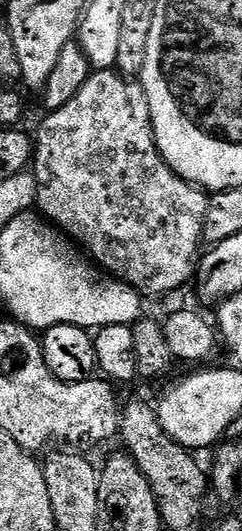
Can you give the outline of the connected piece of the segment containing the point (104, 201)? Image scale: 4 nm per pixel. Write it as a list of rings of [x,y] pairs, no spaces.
[[[98,69],[90,72],[87,83],[83,83],[83,87],[79,87],[79,91],[75,94],[75,99],[71,99],[71,103],[52,110],[48,116],[49,118],[38,127],[37,133],[35,132],[35,148],[31,162],[31,172],[37,179],[36,208],[39,210],[40,216],[60,229],[66,237],[76,242],[106,274],[116,277],[118,281],[124,281],[142,295],[150,293],[151,296],[157,297],[160,293],[173,293],[176,289],[183,288],[188,281],[190,284],[195,277],[195,262],[202,252],[205,216],[209,210],[210,198],[207,196],[206,190],[189,185],[182,177],[175,175],[175,171],[171,171],[171,167],[167,167],[163,155],[157,149],[157,140],[151,123],[151,111],[145,98],[145,90],[141,88],[140,84],[136,80],[121,76],[113,69]]]

